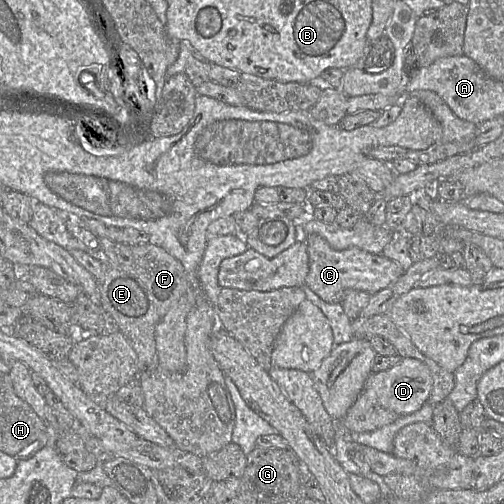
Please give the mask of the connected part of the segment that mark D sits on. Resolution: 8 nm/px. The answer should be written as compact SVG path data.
M402 358L394 367L371 373L365 383L365 390L373 390L380 406L397 415L412 414L427 402L432 390L432 377L429 368L414 358Z

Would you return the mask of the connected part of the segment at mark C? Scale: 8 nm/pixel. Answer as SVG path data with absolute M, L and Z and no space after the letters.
M315 234L304 235L301 238L306 243L309 257L309 271L305 278L305 286L325 302L341 303L346 289L360 290L373 295L395 283L404 273L397 262L382 254L373 254L358 247L335 250L325 239Z

